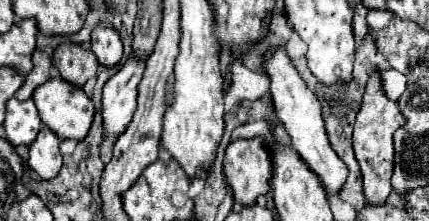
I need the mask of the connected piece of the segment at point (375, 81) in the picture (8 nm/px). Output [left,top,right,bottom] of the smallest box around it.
[353,71,407,203]

